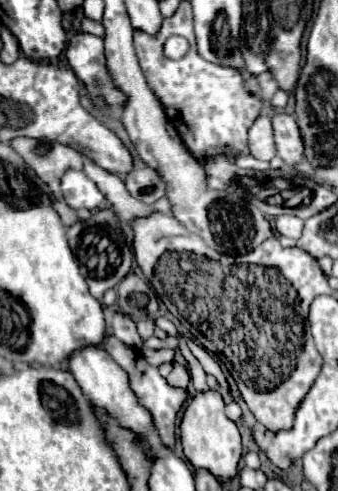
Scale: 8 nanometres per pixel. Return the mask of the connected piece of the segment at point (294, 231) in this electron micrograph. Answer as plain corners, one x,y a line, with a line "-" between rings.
279,215
275,219
275,229
279,235
291,237
291,239
299,239
301,231
303,231
303,221
299,217
291,217
291,215

